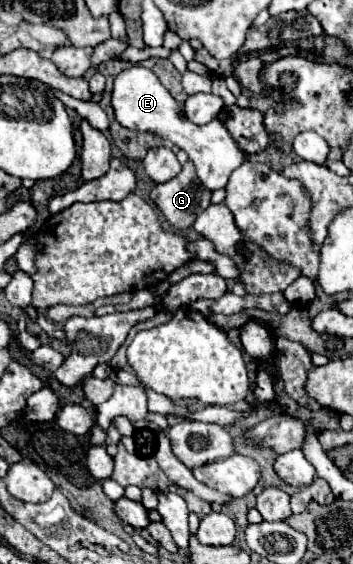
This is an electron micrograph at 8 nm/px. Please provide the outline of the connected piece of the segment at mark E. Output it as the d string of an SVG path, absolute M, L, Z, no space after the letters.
M132 66L114 78L112 108L114 108L116 120L124 128L158 134L160 138L166 138L166 140L174 142L180 150L184 150L196 166L198 180L210 192L224 188L232 170L236 170L244 162L242 150L230 138L230 134L228 134L226 126L222 126L220 118L216 118L204 126L194 126L188 118L184 118L182 106L160 84L156 74L144 66Z

